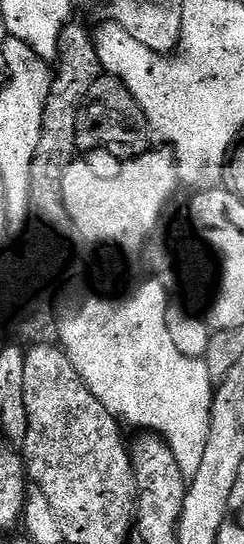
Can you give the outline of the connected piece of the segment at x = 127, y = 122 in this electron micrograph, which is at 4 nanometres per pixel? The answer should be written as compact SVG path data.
M100 74L99 79L93 81L93 89L89 89L79 110L76 148L83 153L93 149L109 149L113 157L126 161L143 155L152 143L147 118L141 105L137 105L133 93L129 93L127 86L117 76Z

